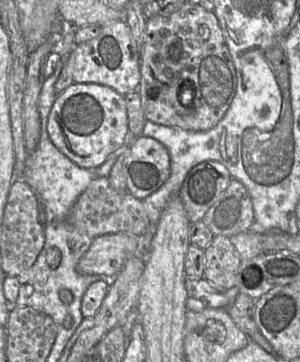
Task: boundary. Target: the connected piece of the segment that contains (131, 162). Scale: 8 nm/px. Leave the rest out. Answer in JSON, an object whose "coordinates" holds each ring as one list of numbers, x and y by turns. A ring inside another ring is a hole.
{"coordinates":[[133,138,125,152,123,167,127,192,143,200,157,191,169,178,169,152,153,138]]}

